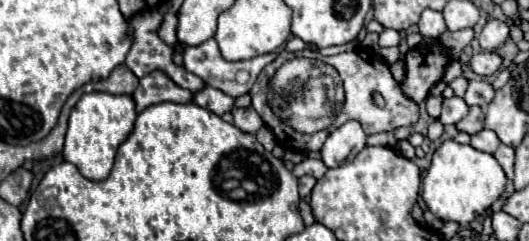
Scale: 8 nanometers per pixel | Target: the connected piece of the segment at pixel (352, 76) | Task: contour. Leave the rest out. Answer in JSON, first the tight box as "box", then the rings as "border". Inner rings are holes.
{"box":[298,51,418,135],"border":[[[302,51],[298,55],[316,57],[316,59],[322,59],[324,63],[330,63],[338,71],[338,75],[342,79],[346,101],[344,101],[344,107],[337,115],[330,130],[334,130],[342,126],[346,121],[354,119],[364,127],[366,135],[374,135],[374,133],[382,133],[382,131],[392,131],[392,129],[402,127],[402,125],[414,125],[418,121],[416,103],[402,95],[400,85],[394,81],[390,69],[380,59],[374,59],[370,53],[366,53],[366,51],[350,51],[350,53],[340,53],[340,55],[334,55],[334,57],[320,57],[320,55],[314,55],[312,51]],[[374,91],[378,91],[384,97],[386,107],[376,107],[372,103],[372,93]]]}

